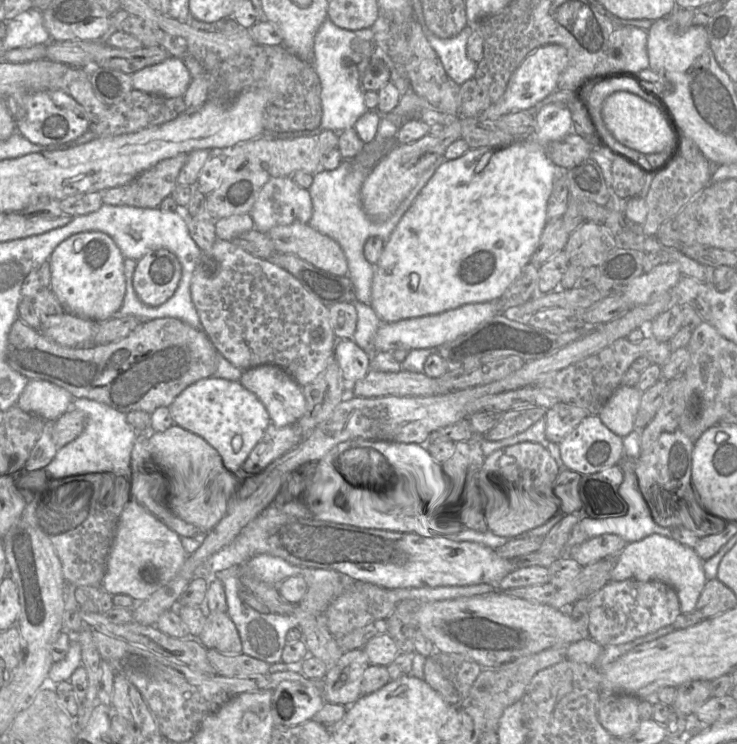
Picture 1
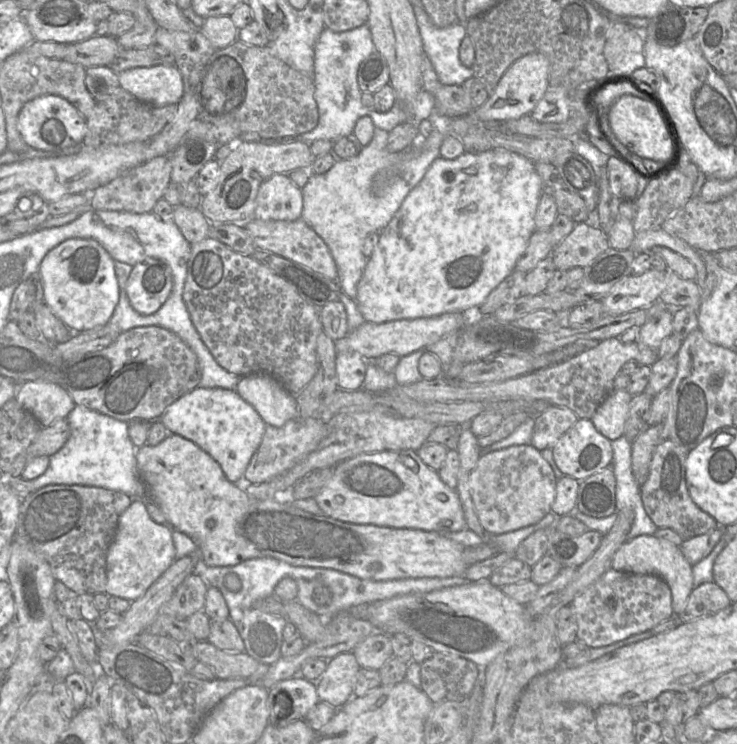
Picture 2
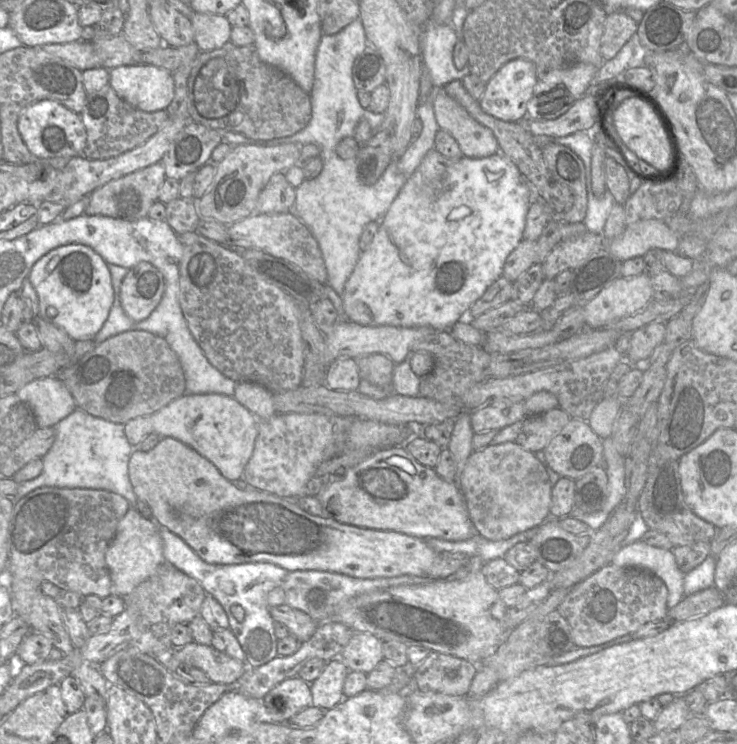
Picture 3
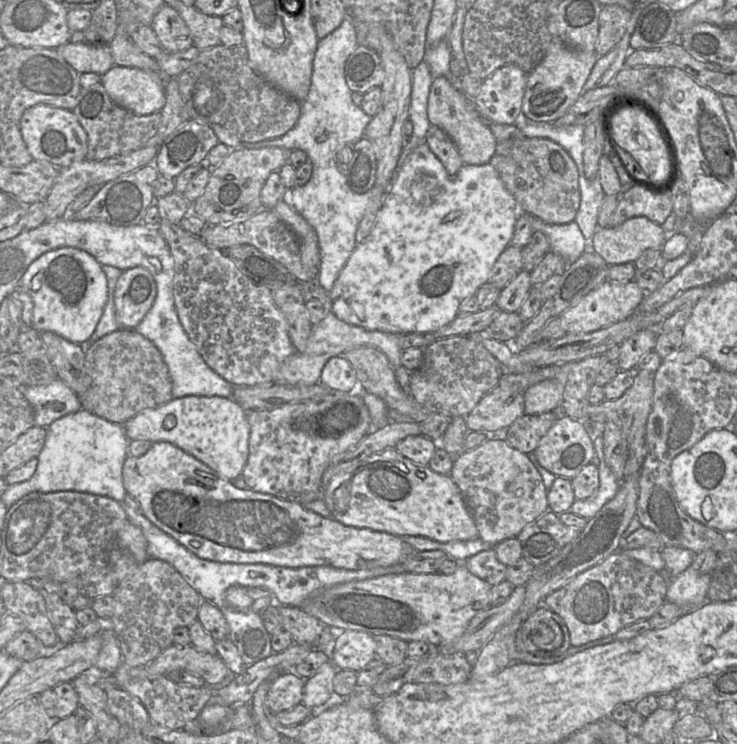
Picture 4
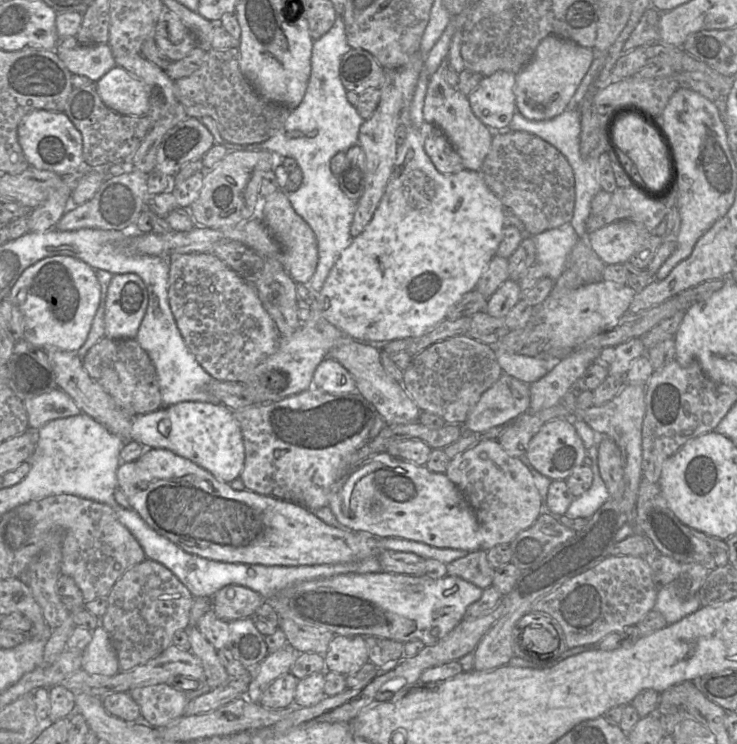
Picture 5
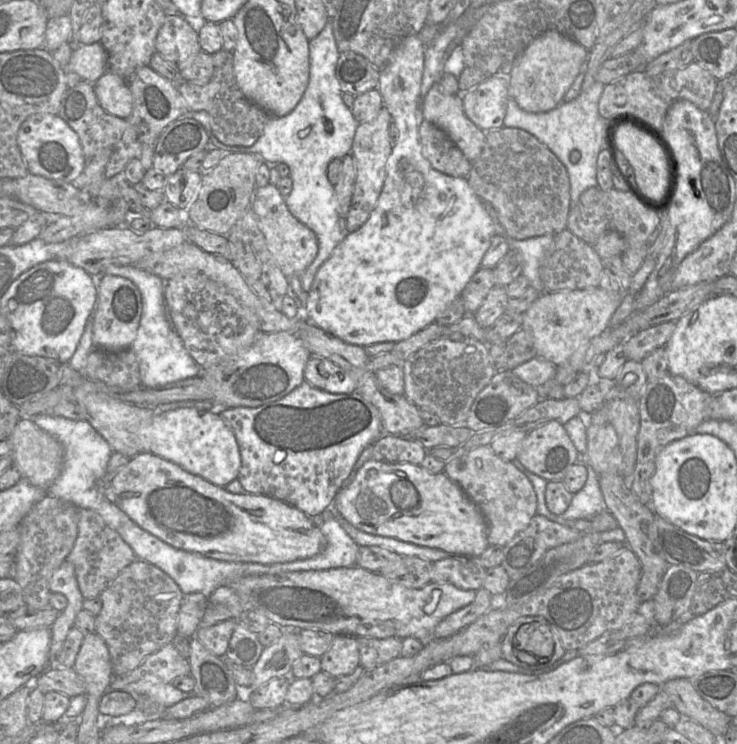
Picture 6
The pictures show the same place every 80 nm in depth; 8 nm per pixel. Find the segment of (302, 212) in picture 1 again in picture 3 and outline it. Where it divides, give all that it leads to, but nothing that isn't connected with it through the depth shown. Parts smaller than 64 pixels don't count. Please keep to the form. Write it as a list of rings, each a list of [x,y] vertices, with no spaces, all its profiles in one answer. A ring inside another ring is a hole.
[[[284,172],[273,174],[259,194],[257,212],[282,213],[294,210],[296,188],[286,179]]]

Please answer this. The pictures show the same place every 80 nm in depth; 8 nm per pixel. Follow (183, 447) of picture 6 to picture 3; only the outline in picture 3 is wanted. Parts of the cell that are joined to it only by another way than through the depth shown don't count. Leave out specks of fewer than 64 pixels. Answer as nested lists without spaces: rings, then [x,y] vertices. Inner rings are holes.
[[[184,394],[160,410],[124,424],[129,443],[135,448],[149,434],[173,437],[212,462],[229,481],[243,476],[258,435],[258,418],[233,396],[223,394]]]

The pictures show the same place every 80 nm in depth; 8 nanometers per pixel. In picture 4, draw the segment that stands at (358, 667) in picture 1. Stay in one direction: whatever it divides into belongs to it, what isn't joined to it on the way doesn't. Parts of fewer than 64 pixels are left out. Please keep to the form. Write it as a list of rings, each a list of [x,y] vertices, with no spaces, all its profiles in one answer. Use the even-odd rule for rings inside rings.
[[[327,662],[312,677],[304,680],[301,704],[310,708],[312,715],[317,715],[336,702],[333,679],[337,670],[332,662]]]

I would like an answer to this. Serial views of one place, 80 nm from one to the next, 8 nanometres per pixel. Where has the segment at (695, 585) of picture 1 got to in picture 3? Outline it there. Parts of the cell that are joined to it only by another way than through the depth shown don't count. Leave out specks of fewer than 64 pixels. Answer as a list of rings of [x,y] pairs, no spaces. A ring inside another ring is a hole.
[[[638,540],[622,545],[614,554],[611,563],[619,567],[639,568],[651,572],[667,587],[667,607],[675,607],[683,598],[685,574],[678,568],[673,554]]]

